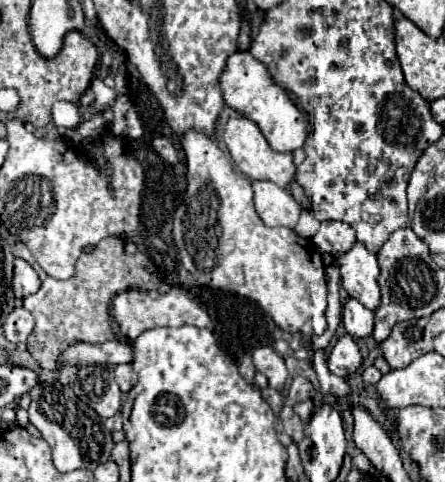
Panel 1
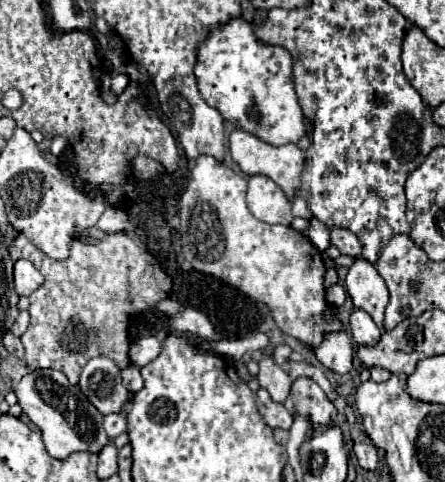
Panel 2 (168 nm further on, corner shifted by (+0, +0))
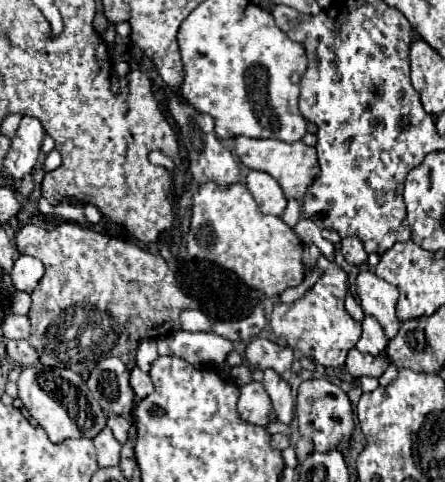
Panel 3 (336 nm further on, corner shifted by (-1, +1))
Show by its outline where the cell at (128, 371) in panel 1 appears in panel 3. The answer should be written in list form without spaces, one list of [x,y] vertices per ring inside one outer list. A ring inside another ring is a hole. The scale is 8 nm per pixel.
[[[133,368],[131,370],[131,386],[133,386],[135,394],[137,394],[137,400],[143,400],[145,396],[149,396],[155,390],[149,374],[141,372],[139,368]]]

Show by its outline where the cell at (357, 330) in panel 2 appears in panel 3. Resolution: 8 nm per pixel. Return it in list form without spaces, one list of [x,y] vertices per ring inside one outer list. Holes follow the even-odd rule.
[[[365,316],[361,326],[363,326],[363,334],[361,334],[359,342],[355,344],[355,348],[363,354],[381,356],[387,350],[387,342],[389,342],[387,336],[383,334],[381,324],[373,316]]]

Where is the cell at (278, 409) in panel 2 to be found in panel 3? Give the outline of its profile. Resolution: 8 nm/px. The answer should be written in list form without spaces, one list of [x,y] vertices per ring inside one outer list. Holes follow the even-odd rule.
[[[249,382],[245,386],[239,386],[239,402],[237,412],[241,420],[253,424],[253,426],[265,426],[269,422],[275,422],[275,414],[271,410],[269,396],[261,382]]]

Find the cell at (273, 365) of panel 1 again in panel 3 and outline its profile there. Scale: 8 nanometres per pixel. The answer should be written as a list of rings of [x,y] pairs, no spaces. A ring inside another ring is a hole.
[[[265,370],[263,386],[271,398],[271,406],[273,406],[277,422],[289,424],[293,420],[293,406],[295,406],[289,384],[275,370]]]

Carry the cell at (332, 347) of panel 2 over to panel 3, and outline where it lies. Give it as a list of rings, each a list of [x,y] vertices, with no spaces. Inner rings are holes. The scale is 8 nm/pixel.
[[[321,256],[317,260],[317,268],[321,272],[319,280],[313,288],[309,288],[299,300],[293,304],[277,304],[271,312],[271,328],[289,348],[299,354],[311,358],[315,364],[325,368],[337,368],[345,362],[347,352],[355,346],[361,336],[361,324],[355,322],[345,310],[345,298],[349,292],[349,276],[337,266],[337,262]]]

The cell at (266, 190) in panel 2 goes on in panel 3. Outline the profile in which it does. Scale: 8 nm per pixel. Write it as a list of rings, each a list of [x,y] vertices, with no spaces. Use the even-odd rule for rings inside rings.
[[[251,170],[247,174],[247,188],[253,194],[255,202],[259,204],[259,210],[263,214],[273,214],[273,216],[281,216],[285,206],[287,206],[287,198],[281,190],[281,186],[277,184],[277,180],[273,176],[269,176],[267,172],[259,172],[259,170]]]

